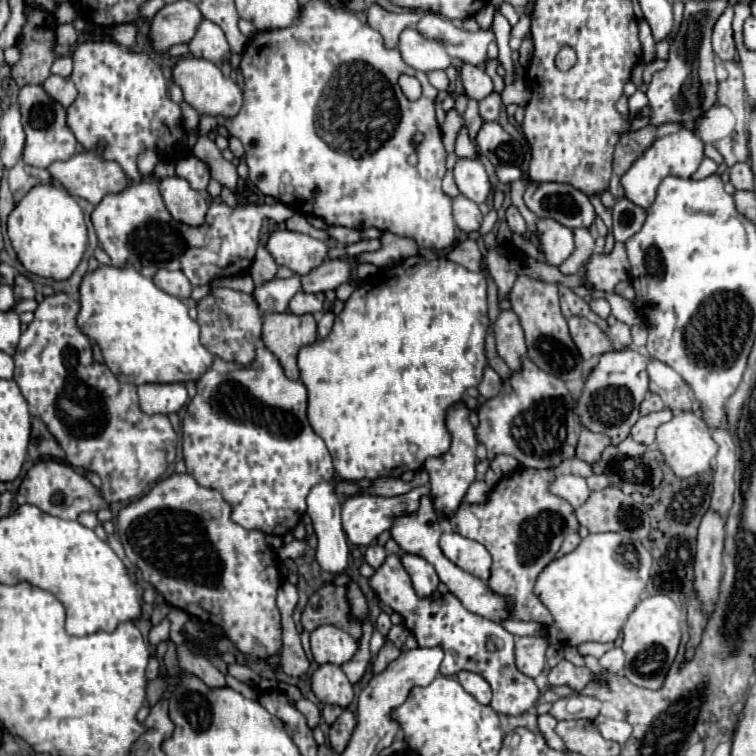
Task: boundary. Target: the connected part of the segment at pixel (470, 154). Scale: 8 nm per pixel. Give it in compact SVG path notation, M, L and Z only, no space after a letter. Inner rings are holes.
M463 126L456 138L455 154L459 158L475 158L477 146L468 136L466 127Z

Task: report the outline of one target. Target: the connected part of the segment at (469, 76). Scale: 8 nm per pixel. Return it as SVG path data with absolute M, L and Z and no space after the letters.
M464 64L462 70L460 70L460 80L464 84L466 96L472 98L472 100L482 100L482 98L486 98L492 92L490 76L478 66Z

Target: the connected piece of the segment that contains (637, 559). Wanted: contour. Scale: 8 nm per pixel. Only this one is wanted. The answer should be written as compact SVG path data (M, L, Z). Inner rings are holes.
M604 532L604 534L590 534L586 536L576 550L570 554L556 558L538 574L534 594L544 602L550 610L554 622L548 626L548 640L562 642L570 646L578 646L582 642L614 642L620 634L630 612L636 608L636 602L646 588L650 578L652 556L642 546L642 542L634 542L630 538L622 538L618 532Z

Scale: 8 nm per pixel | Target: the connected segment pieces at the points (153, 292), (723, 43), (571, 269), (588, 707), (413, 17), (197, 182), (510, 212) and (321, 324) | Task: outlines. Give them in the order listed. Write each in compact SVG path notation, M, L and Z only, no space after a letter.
M98 266L86 272L80 282L78 326L100 346L106 366L120 382L132 382L136 386L148 382L188 382L198 380L212 364L212 354L202 346L198 322L188 316L188 306L180 298L160 290L152 278L138 274L134 266Z
M728 6L716 20L714 30L712 30L712 46L718 58L722 60L734 60L736 56L736 46L734 46L734 38L732 38L732 16L734 16L734 8Z
M578 228L574 230L574 252L572 256L560 266L562 274L574 274L576 268L582 268L584 262L588 262L588 258L592 256L594 250L594 238L590 236L590 230L586 228Z
M570 694L566 698L556 700L550 708L550 714L556 720L578 720L578 718L594 720L600 714L600 702L592 696Z
M374 4L368 8L368 24L378 30L384 38L386 48L396 48L398 46L398 36L400 32L410 24L414 26L420 20L418 12L402 12L402 14L392 14L384 10L382 6Z
M188 156L188 158L182 158L176 162L176 176L186 178L190 182L190 186L198 192L202 192L210 180L208 166L194 156Z
M510 206L506 210L506 222L508 222L508 228L514 232L514 234L526 234L526 222L522 218L522 214L518 212L516 206Z
M332 310L330 312L324 312L320 316L320 320L318 320L318 336L320 338L326 338L328 336L328 332L332 330L332 322L334 322L334 312Z

